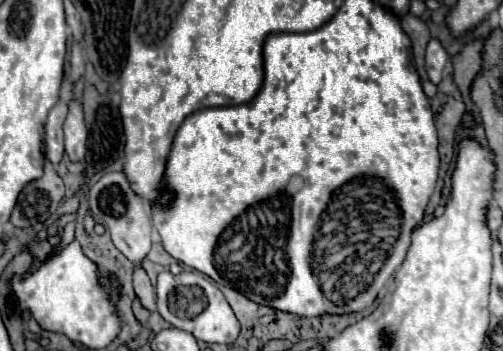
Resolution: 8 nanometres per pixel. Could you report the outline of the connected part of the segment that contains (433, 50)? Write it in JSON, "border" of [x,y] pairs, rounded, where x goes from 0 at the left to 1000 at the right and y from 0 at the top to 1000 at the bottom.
{"border":[[[857,114],[849,131],[849,160],[845,160],[845,199],[853,211],[853,228],[869,245],[877,234],[877,205],[881,188],[889,177],[889,148],[881,142],[881,131],[869,114]]]}

